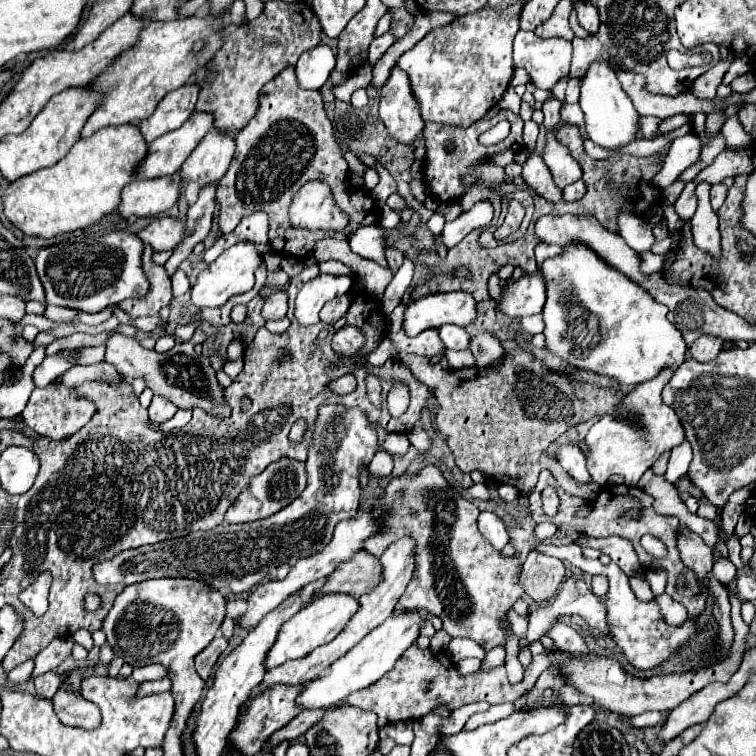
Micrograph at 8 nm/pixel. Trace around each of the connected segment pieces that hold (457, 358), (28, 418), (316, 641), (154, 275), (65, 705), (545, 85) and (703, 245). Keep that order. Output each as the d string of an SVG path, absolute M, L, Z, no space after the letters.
M447 349L445 355L453 369L477 367L474 356L468 350L454 351Z
M53 380L47 388L35 388L25 410L25 424L29 428L33 428L37 434L47 436L51 440L63 440L67 436L73 436L77 430L81 430L91 416L97 412L95 404L91 400L87 400L85 396L79 396L75 392L75 388L65 388L61 384L57 384L57 380Z
M349 594L317 596L311 604L307 604L307 608L301 608L291 620L287 620L283 624L283 628L279 630L279 638L271 646L271 652L267 652L267 656L265 656L265 662L263 662L265 670L271 670L271 668L275 668L287 660L303 658L309 652L313 652L315 648L319 648L321 644L331 642L345 628L345 624L351 620L357 606L359 606L357 598L353 598Z
M145 246L143 252L143 270L151 282L151 290L147 292L145 298L141 300L123 300L119 306L131 316L131 318L141 318L141 316L151 316L157 314L163 306L173 302L173 294L171 294L171 280L165 272L163 266L155 264L151 260L151 246Z
M63 672L61 686L59 686L57 694L53 696L55 714L67 726L79 726L79 728L85 728L85 730L97 728L99 722L101 722L99 708L95 704L87 702L79 692L73 692L67 686L67 678L69 678L69 672Z
M519 30L513 44L513 64L529 72L533 84L541 90L553 90L553 86L569 75L571 62L571 42L563 38L539 38L533 32Z
M702 182L696 187L699 201L694 214L692 233L695 245L714 259L719 260L721 258L719 220L711 207L710 189L711 185L706 182Z

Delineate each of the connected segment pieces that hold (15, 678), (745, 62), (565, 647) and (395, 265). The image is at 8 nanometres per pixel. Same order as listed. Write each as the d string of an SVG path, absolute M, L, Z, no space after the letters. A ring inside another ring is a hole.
M27 660L25 664L19 664L17 668L13 668L7 678L11 684L19 684L19 682L25 682L31 678L31 672L33 672L33 660Z
M747 56L737 58L737 60L731 64L729 72L727 72L727 74L725 74L725 78L723 78L723 84L731 84L737 76L743 76L745 72L751 72L751 60L749 60Z
M557 622L555 628L549 630L549 636L553 638L553 642L557 644L559 650L563 650L563 652L567 652L567 654L573 654L575 658L589 654L589 648L587 648L587 644L583 642L583 638L581 638L571 626L567 626L567 624Z
M387 248L387 268L395 274L401 264L403 264L403 252L399 252L395 248Z

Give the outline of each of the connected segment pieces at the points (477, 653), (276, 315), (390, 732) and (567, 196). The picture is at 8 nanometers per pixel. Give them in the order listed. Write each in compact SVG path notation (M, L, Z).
M453 638L449 642L449 652L451 652L451 658L453 660L459 660L459 658L479 658L479 660L485 660L485 652L483 648L479 648L479 644L475 644L473 640L467 640L467 638Z
M275 292L265 300L265 308L263 308L263 318L265 320L279 320L285 318L287 314L287 292Z
M403 722L403 724L389 724L385 728L387 736L395 740L395 744L403 746L403 744L411 744L413 742L413 728L411 728L411 722Z
M577 180L575 184L569 184L567 188L563 188L563 200L565 202L579 200L581 196L585 196L585 184L583 184L583 180Z

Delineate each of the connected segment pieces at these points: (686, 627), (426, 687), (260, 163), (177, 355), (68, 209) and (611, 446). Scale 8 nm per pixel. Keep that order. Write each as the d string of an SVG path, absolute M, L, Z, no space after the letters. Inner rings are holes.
M541 544L541 546L537 546L537 550L577 566L583 574L605 574L609 578L609 591L601 597L601 600L605 603L605 608L607 608L609 636L621 648L621 652L625 654L629 664L635 666L635 670L649 670L649 668L655 668L663 662L671 660L675 656L675 652L683 644L689 644L689 640L699 632L699 626L695 624L695 620L685 620L681 626L669 626L663 620L659 604L655 600L651 600L651 602L637 600L633 590L629 588L629 578L623 574L623 570L615 562L601 564L599 560L589 560L589 558L583 556L579 546L547 546L547 544Z
M411 644L407 652L403 652L401 660L397 660L395 668L387 672L379 682L375 682L371 688L359 690L351 694L345 702L351 706L359 706L363 710L373 710L379 716L379 728L383 728L387 722L399 722L399 720L417 720L425 714L433 712L439 706L445 706L449 710L457 710L471 702L489 702L489 704L503 704L503 702L515 702L519 696L527 694L539 674L549 668L549 658L545 654L539 654L533 658L529 670L525 672L523 682L509 684L505 668L493 668L489 672L477 670L471 676L461 676L447 656L447 652L433 652L433 650L421 650L417 644Z
M285 68L275 80L263 86L263 92L259 94L259 108L251 122L235 136L235 144L235 156L225 176L219 180L215 194L221 214L221 230L235 230L239 220L251 212L267 212L271 248L281 256L305 260L313 254L313 244L321 238L349 240L357 228L379 224L377 202L347 182L349 168L341 146L333 136L333 126L323 110L321 94L317 90L301 90L293 68ZM309 180L321 180L331 186L335 202L351 218L343 232L299 230L289 224L287 208L291 204L291 196Z
M197 328L195 336L185 342L185 344L177 344L173 350L159 354L155 350L145 350L135 338L127 338L121 334L113 334L107 340L107 354L105 354L105 362L113 364L117 368L117 372L121 376L125 376L127 380L133 378L143 378L145 384L159 396L169 398L173 404L177 404L177 408L203 408L207 414L215 414L221 418L231 416L231 408L223 398L223 386L217 382L215 378L215 370L211 368L211 362L207 356L203 354L195 354L193 346L197 342L207 340L207 334Z
M123 124L101 128L93 136L77 140L71 152L55 166L11 182L1 196L3 214L25 236L53 238L87 228L119 206L121 190L135 178L145 150L147 144L137 126Z
M666 368L655 377L655 380L649 380L627 394L627 398L623 400L623 406L627 406L627 410L633 414L633 418L639 418L637 428L627 418L619 420L619 418L611 418L611 416L603 416L601 420L597 420L591 426L591 430L585 436L583 454L587 460L587 470L593 476L593 482L603 486L613 474L617 474L617 476L625 478L627 486L637 486L643 472L653 466L653 462L659 458L659 454L685 442L685 434L683 434L683 426L681 426L679 418L675 416L673 408L669 408L663 402L661 396L661 391L673 374L674 371L671 368Z

